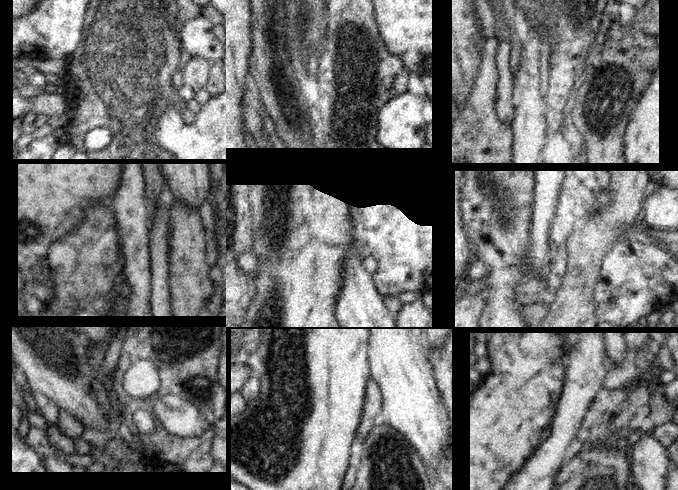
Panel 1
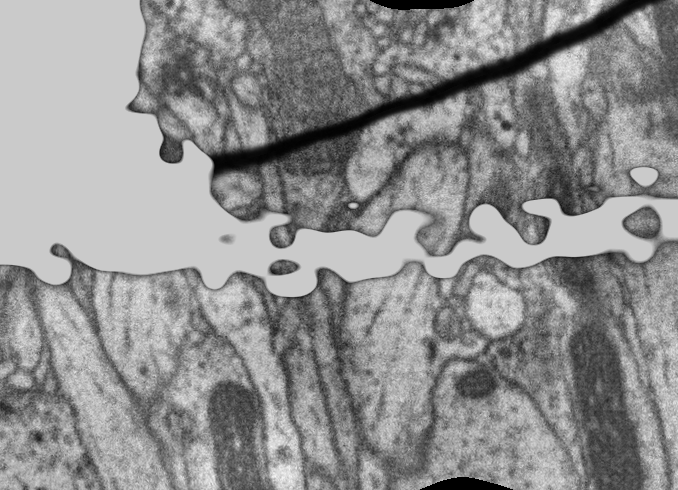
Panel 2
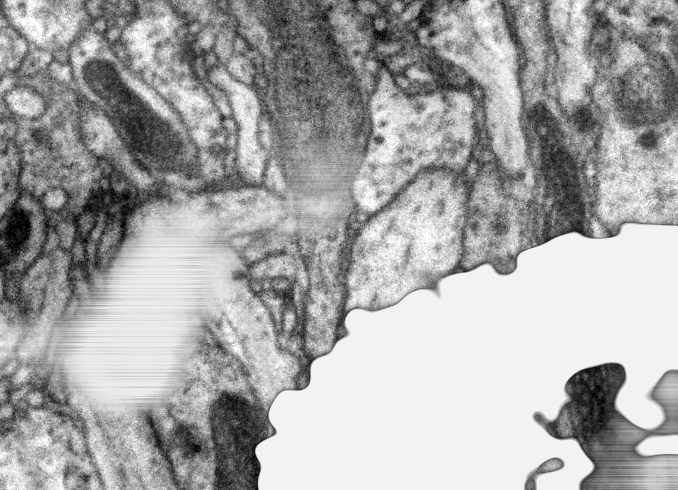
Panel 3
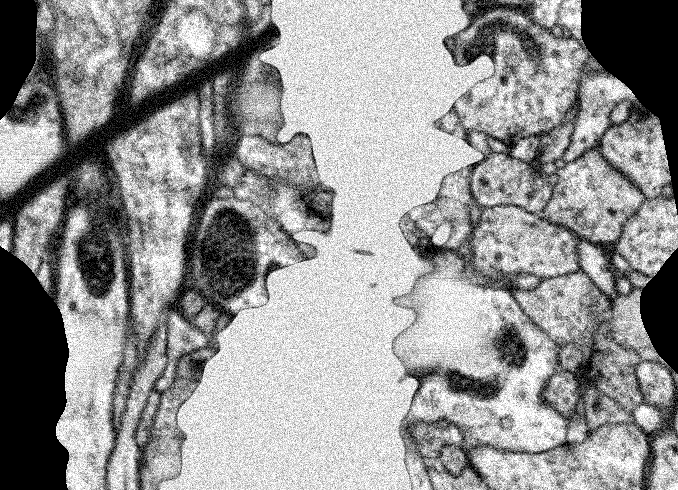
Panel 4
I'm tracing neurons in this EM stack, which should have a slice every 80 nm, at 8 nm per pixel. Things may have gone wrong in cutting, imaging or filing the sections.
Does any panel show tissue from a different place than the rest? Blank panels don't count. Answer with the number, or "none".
4

